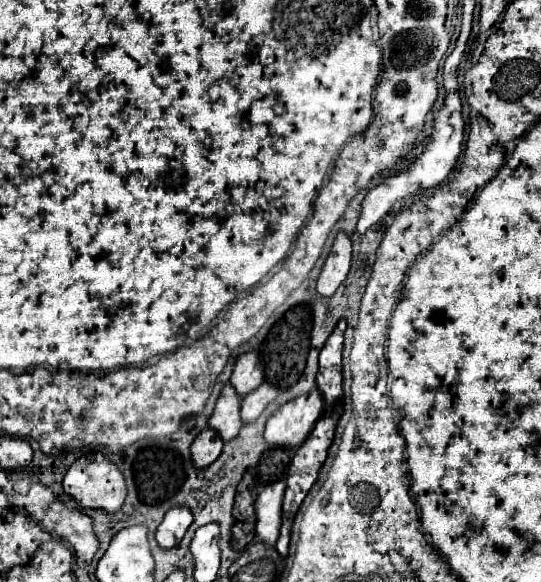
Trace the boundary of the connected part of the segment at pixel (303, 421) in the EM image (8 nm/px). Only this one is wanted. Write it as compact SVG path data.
M311 388L307 394L301 394L285 402L265 426L265 440L273 446L293 448L301 444L307 434L313 430L323 410L323 396L319 388Z

